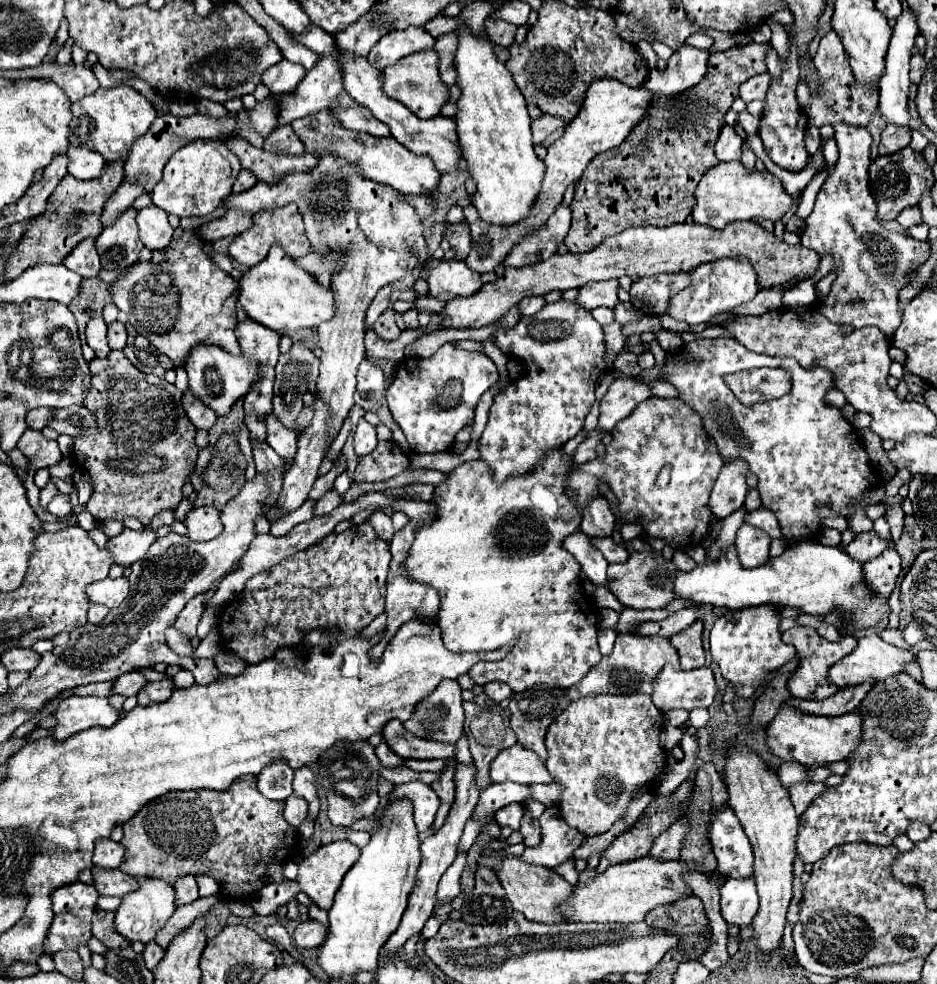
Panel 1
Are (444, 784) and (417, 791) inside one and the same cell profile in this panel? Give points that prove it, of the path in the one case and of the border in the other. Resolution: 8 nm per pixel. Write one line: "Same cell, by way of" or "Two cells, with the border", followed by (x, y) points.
Two cells, with the border (430, 785), (430, 787), (432, 787), (432, 789), (439, 795), (441, 801), (439, 811), (435, 816), (434, 824), (432, 826)

